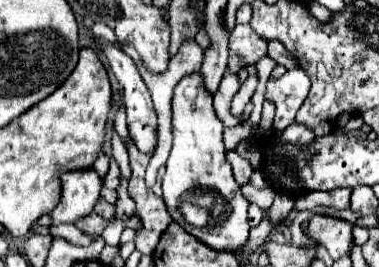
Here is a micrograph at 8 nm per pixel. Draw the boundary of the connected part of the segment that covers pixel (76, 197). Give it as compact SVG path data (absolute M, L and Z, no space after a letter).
M94 169L72 171L62 177L62 199L56 209L50 211L52 225L76 223L86 217L100 195L102 181Z

